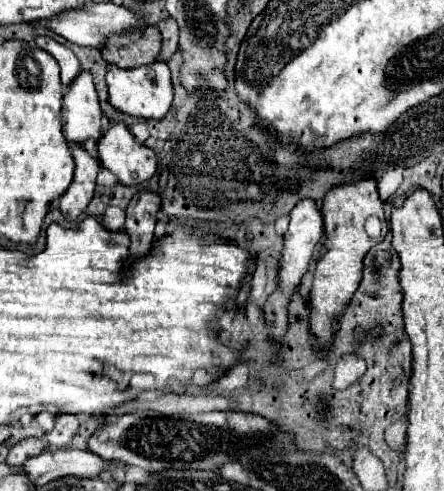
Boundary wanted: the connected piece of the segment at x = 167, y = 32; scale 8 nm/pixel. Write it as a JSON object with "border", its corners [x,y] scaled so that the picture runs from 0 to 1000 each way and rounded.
{"border":[[[372,37],[354,49],[363,73],[367,73],[367,94],[363,94],[363,106],[354,114],[358,126],[376,126],[394,102],[399,102],[399,73],[403,73],[403,57],[399,57],[399,45],[390,37]]]}

